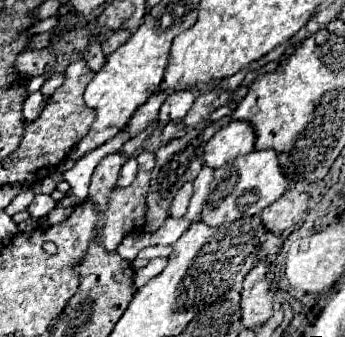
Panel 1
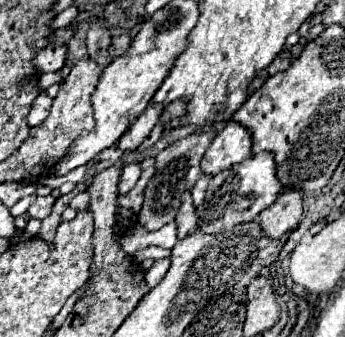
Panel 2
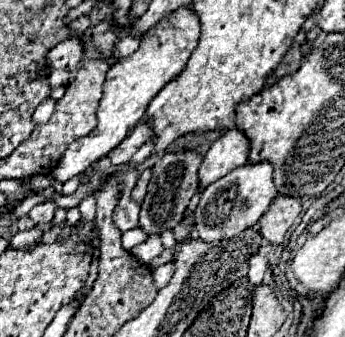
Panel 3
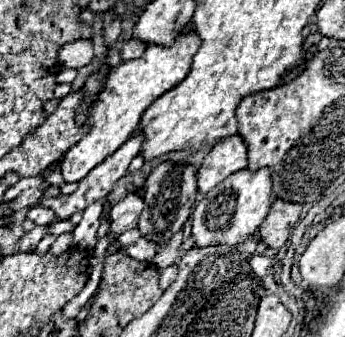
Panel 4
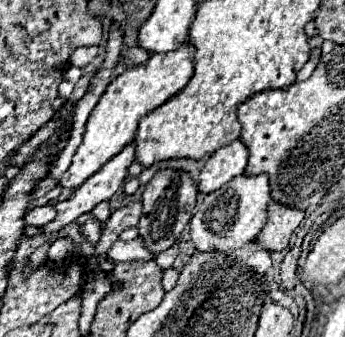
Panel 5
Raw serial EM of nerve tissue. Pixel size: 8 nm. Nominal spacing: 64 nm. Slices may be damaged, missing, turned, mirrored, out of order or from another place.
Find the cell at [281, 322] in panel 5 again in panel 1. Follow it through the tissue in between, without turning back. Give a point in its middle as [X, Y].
[257, 306]

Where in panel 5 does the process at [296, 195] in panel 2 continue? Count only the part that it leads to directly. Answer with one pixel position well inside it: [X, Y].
[276, 237]

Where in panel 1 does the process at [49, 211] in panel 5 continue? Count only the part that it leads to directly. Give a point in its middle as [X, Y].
[42, 204]

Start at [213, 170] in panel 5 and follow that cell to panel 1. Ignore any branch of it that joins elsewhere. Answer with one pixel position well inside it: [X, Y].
[237, 140]

